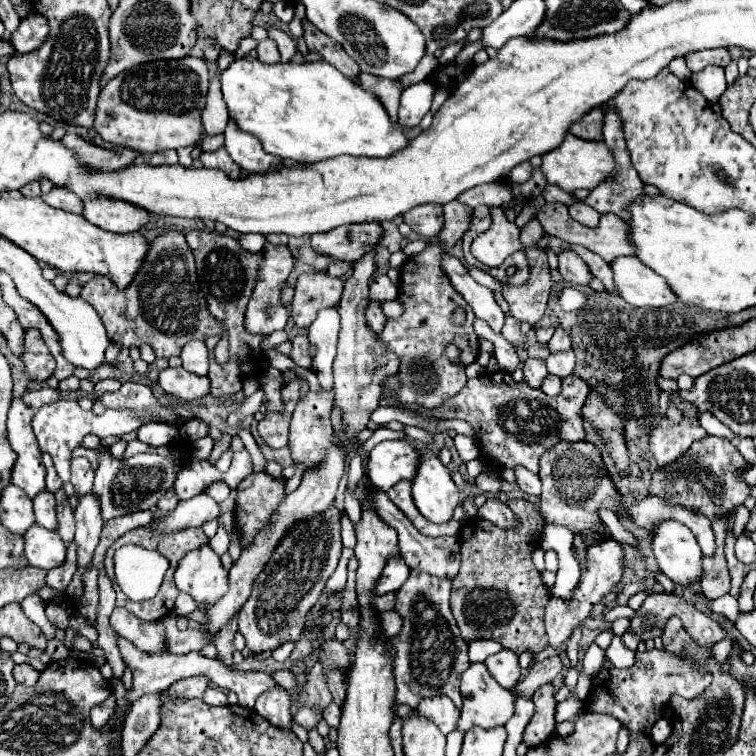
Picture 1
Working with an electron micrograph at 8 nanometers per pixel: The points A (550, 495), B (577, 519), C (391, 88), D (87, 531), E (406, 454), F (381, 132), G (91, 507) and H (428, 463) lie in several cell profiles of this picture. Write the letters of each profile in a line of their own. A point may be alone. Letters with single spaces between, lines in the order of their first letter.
A B
C
D G
E
F
H

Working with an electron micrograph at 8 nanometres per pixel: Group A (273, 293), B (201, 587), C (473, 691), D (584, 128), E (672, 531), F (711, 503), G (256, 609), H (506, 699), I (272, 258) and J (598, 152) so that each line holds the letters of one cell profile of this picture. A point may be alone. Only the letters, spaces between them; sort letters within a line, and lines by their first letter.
A I
B
C H
D
E
F
G
J

